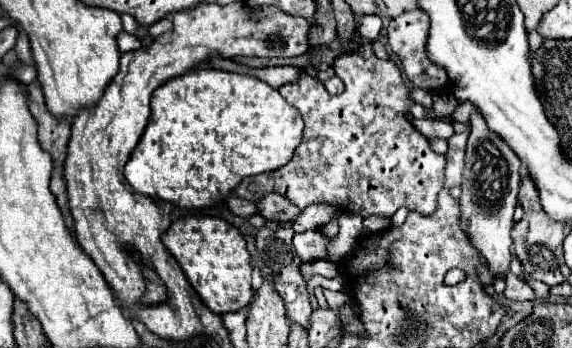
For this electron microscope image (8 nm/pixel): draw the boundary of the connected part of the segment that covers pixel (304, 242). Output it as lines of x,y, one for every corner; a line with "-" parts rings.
322,228
308,230
302,234
296,234
292,244
302,262
312,262
312,260
328,260
328,244
330,236
322,232

